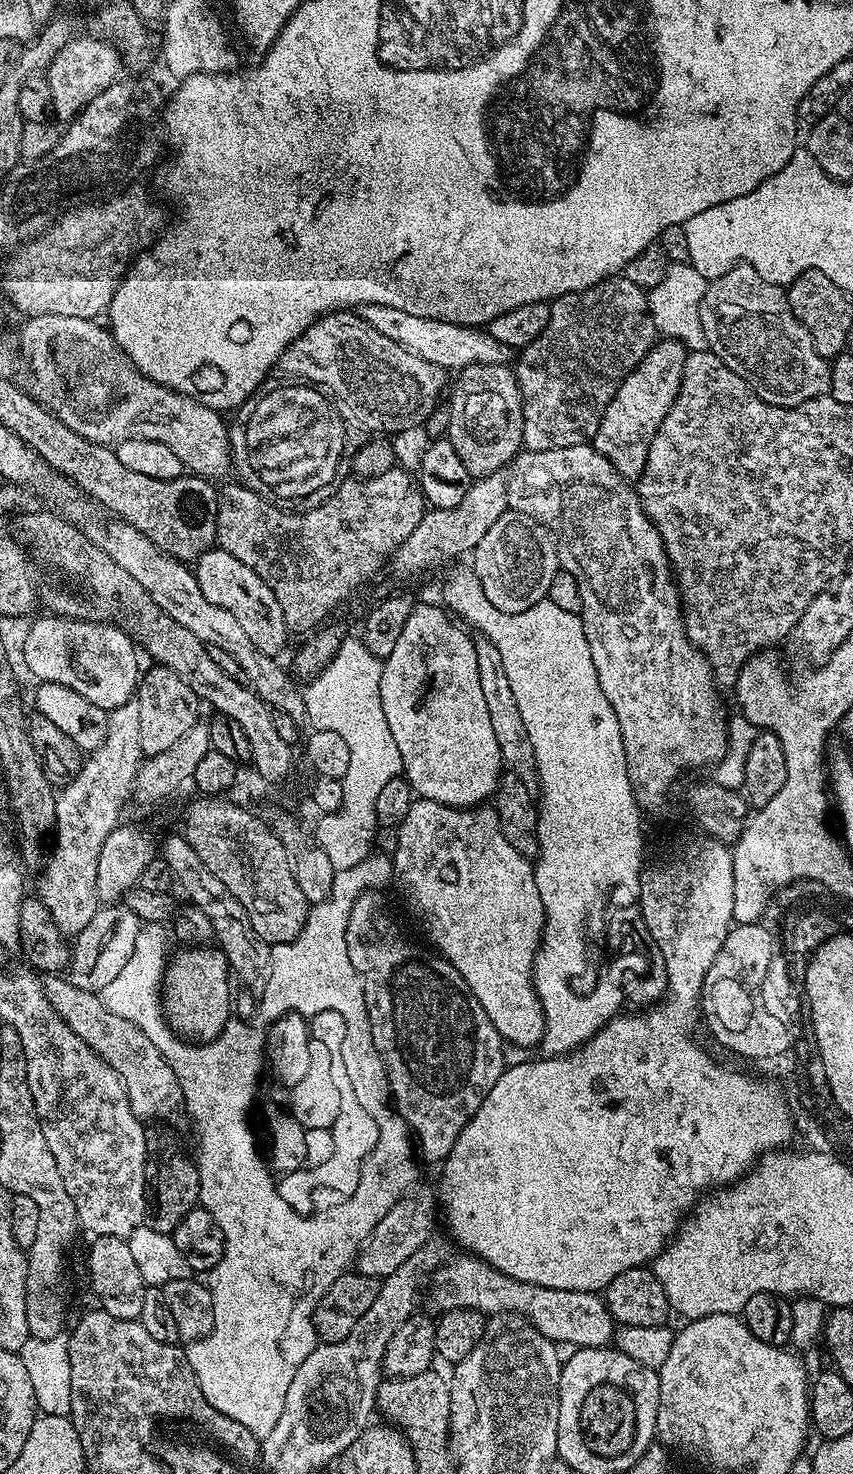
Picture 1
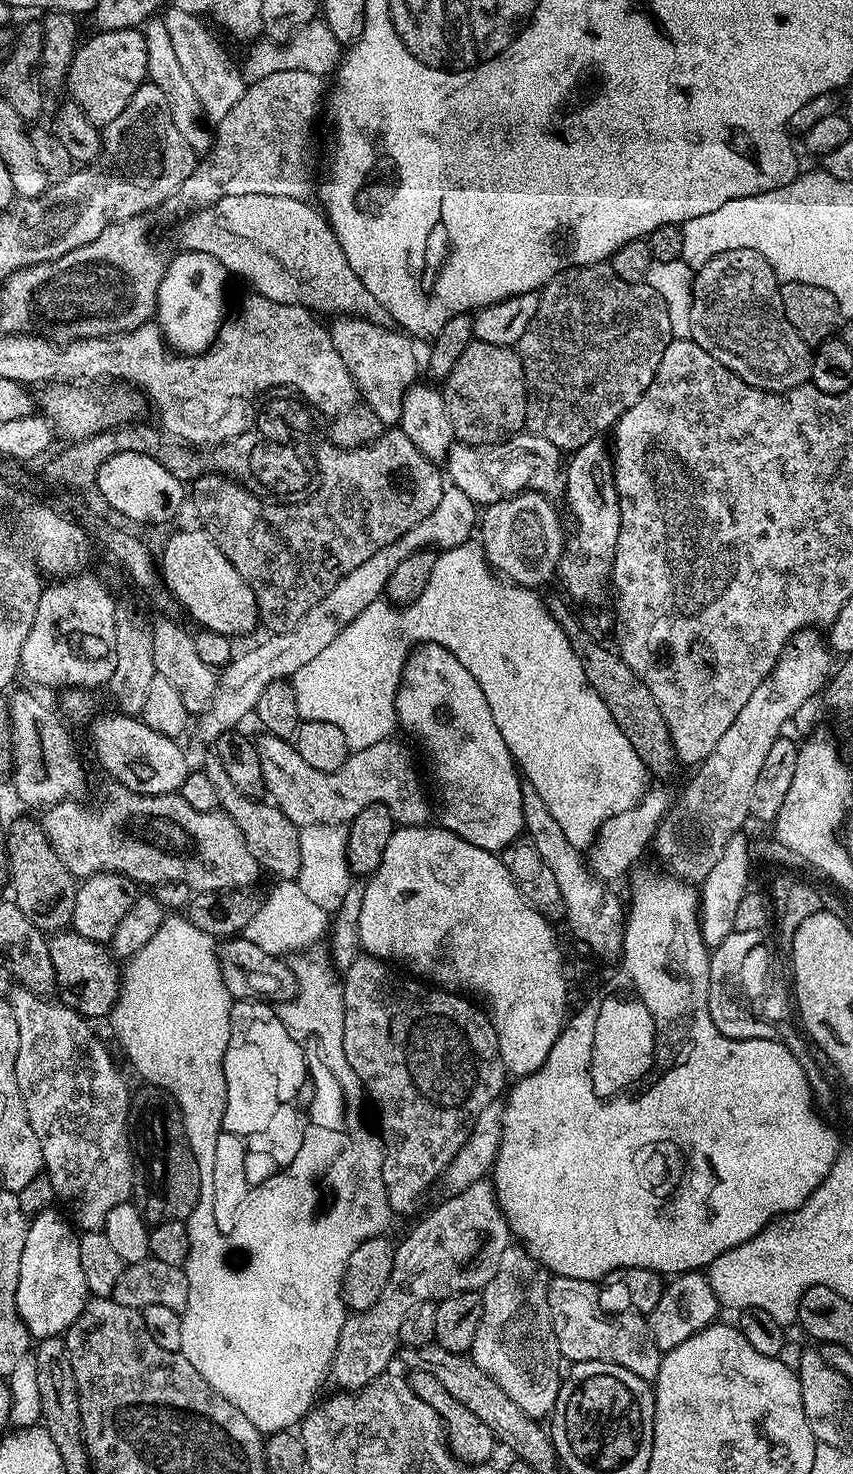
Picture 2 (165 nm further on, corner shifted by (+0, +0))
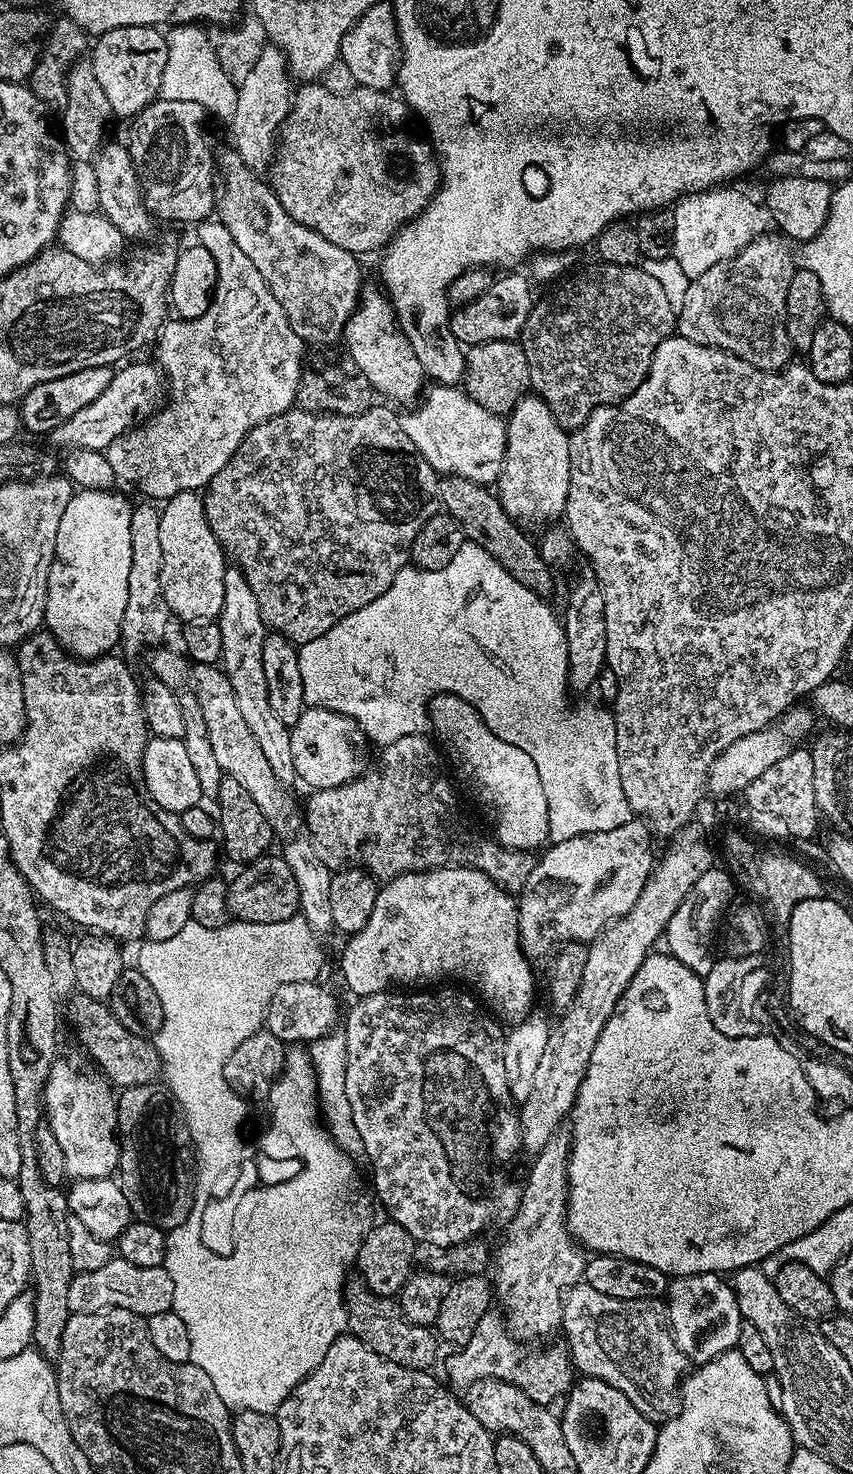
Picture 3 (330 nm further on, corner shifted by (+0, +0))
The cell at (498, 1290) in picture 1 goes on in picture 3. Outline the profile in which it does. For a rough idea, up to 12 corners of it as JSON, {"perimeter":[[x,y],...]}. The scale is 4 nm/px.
{"perimeter":[[565,1292],[573,1369],[653,1422],[686,1361],[660,1300]]}

